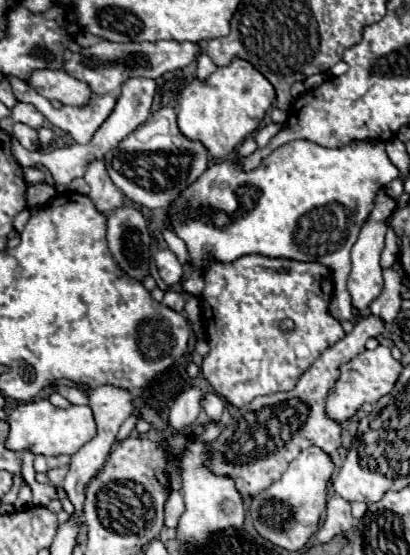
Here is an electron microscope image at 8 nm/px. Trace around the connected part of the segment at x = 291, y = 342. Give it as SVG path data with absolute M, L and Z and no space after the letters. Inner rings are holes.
M259 254L243 256L231 264L213 262L205 272L205 290L201 292L201 320L209 334L209 356L203 358L201 372L229 404L241 408L257 396L287 392L297 378L313 364L313 360L329 346L339 342L345 332L329 314L329 300L333 294L333 276L319 262L295 262L285 258L263 258ZM291 318L295 330L283 332L279 322Z

